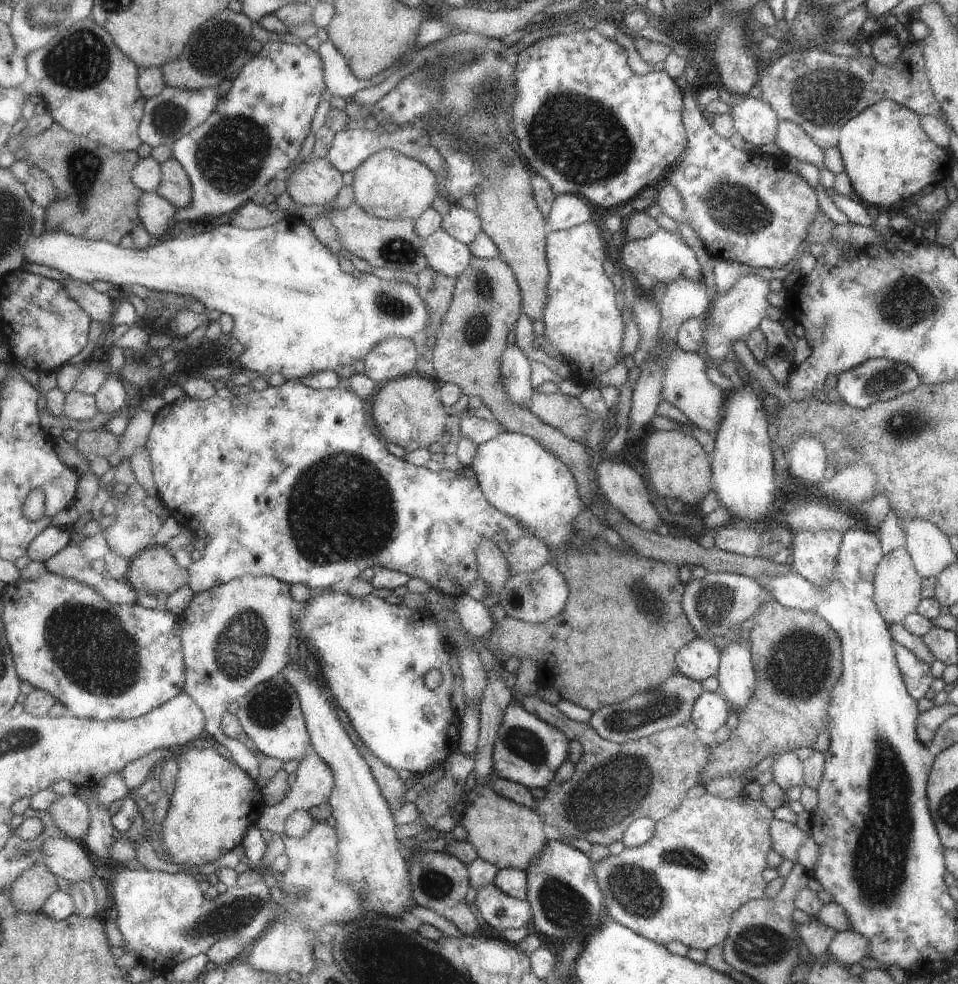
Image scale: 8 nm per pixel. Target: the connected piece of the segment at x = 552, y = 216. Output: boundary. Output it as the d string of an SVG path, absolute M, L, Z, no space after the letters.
M577 193L559 195L551 210L546 217L549 231L570 229L578 224L596 220L598 217L591 202Z

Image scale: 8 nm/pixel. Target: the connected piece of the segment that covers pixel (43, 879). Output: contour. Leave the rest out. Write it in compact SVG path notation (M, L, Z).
M41 862L27 869L7 890L18 910L36 913L42 910L45 901L59 891L59 878Z

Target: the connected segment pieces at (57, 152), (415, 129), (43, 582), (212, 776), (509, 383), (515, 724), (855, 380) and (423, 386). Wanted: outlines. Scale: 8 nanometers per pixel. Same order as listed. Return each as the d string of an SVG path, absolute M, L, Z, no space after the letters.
M57 122L39 136L24 137L19 144L25 154L23 163L43 168L61 190L61 200L57 202L61 208L47 210L45 224L49 231L63 230L82 239L118 245L123 236L132 234L142 224L138 204L145 192L135 186L132 179L133 169L141 160L136 151L129 154L113 152L89 138L67 132Z
M378 125L377 128L360 128L360 129L345 129L337 133L327 158L329 162L333 163L342 173L353 172L356 168L363 165L372 154L379 152L383 149L395 149L400 153L409 155L411 158L417 159L422 163L425 163L431 170L436 173L438 178L438 188L441 196L444 196L442 192L442 186L446 179L446 173L444 172L445 161L441 156L440 150L433 146L429 130L419 126L403 126L401 128Z
M47 572L36 581L17 581L7 585L2 594L4 603L4 616L6 633L12 646L14 661L17 672L22 680L27 680L35 689L40 688L50 692L59 702L67 707L67 717L79 717L82 719L97 719L100 721L113 721L136 719L165 702L176 697L184 691L186 681L186 662L184 661L184 650L182 649L181 625L179 616L173 616L162 608L162 610L141 607L138 603L118 605L109 602L99 591L81 581L64 577L63 575Z
M190 746L181 749L177 759L180 769L175 792L170 796L167 818L163 822L163 847L171 856L167 862L173 862L178 870L184 870L189 866L213 862L225 856L229 850L234 850L235 846L242 845L248 828L257 824L266 806L262 789L257 786L254 776L247 774L233 758L227 760L215 748Z
M506 348L502 356L502 385L508 397L523 408L530 402L535 389L531 386L531 364L519 348Z
M509 702L494 740L494 774L533 788L548 789L561 764L569 758L569 738L553 724L529 713L519 702Z
M885 357L868 358L837 375L835 390L840 401L862 409L870 404L890 400L897 395L913 390L920 382L916 372L906 364Z
M419 373L383 384L369 404L382 438L408 452L416 448L427 449L437 439L446 439L453 420L449 409L439 397L439 382Z

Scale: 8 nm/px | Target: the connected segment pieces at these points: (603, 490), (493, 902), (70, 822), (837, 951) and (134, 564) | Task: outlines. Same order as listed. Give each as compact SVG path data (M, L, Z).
M602 458L596 468L600 494L605 497L604 502L615 510L621 511L631 522L634 522L642 531L653 531L660 524L659 513L651 503L649 486L643 478L643 474L637 472L637 468L615 462L615 460Z
M493 882L476 891L475 904L484 922L495 933L521 928L533 922L532 902L505 894Z
M77 793L60 796L47 811L67 837L85 843L92 823L91 813L88 804Z
M839 931L826 948L842 965L849 966L868 957L868 942L853 931Z
M153 545L139 553L129 565L125 580L139 593L165 592L170 595L188 584L188 569L175 561L165 545Z

